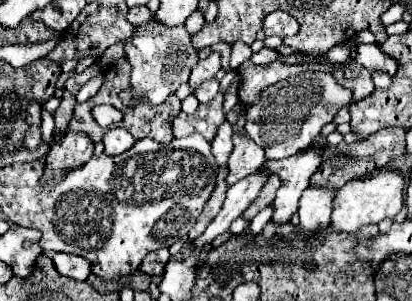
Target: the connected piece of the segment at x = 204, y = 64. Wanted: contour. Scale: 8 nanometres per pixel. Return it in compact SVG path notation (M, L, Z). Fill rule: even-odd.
M211 53L207 59L199 61L193 71L191 71L191 77L189 77L189 87L191 91L195 93L197 87L203 83L203 81L209 81L215 77L215 73L221 69L221 59L217 53Z

